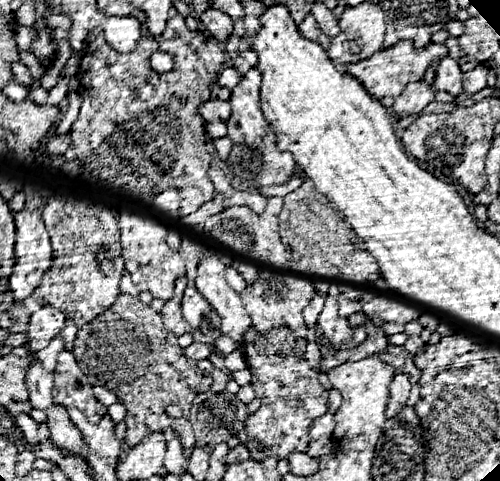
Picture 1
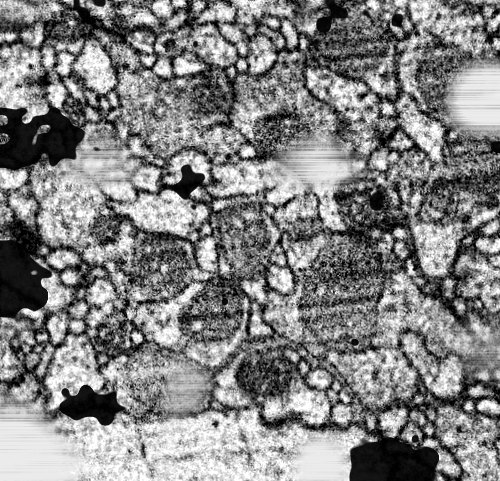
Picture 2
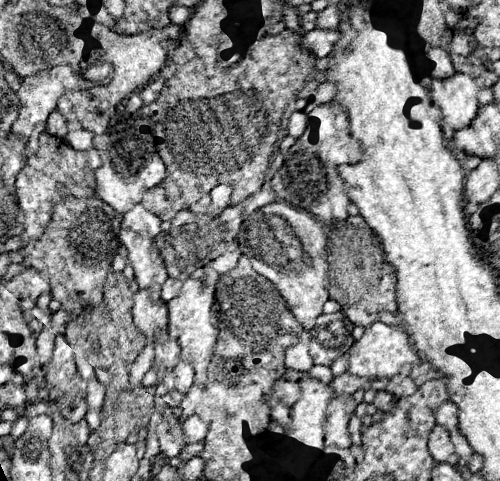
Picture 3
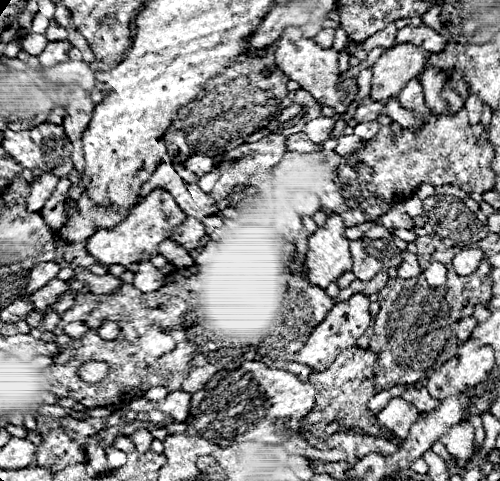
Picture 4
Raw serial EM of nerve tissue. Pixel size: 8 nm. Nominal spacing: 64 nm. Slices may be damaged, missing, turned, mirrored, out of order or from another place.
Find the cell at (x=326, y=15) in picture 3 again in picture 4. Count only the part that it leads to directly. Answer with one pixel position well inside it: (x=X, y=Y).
(x=40, y=274)

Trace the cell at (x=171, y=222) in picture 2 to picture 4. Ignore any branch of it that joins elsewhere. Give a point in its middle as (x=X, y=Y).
(x=332, y=252)

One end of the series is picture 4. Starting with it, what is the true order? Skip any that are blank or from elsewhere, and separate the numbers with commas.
4, 1, 2, 3

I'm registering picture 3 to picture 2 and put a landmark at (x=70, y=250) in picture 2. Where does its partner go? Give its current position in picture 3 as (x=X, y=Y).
(x=264, y=400)

